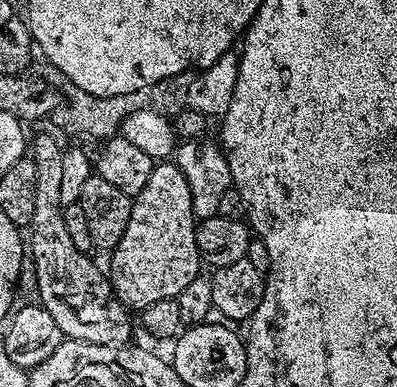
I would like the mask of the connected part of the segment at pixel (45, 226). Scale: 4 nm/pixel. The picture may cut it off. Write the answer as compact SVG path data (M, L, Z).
M37 133L34 138L30 142L30 157L35 164L37 187L33 219L28 227L28 254L34 264L37 299L69 341L99 346L127 345L132 334L127 307L115 298L109 277L102 274L85 251L75 247L66 229L61 206L63 147L59 146L59 139L48 134Z

